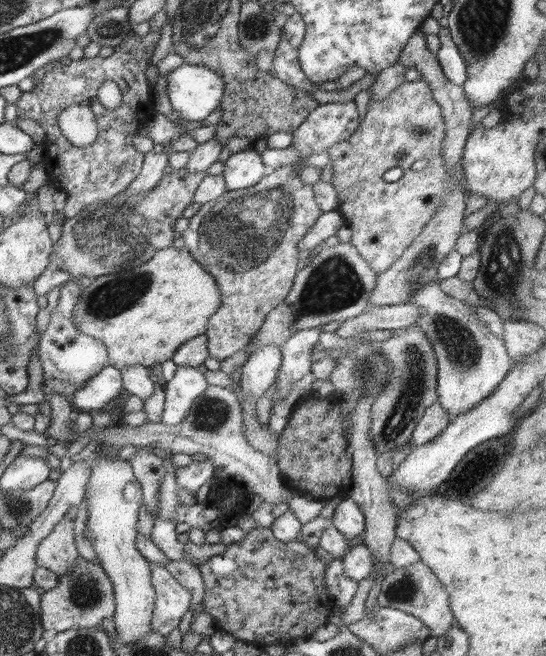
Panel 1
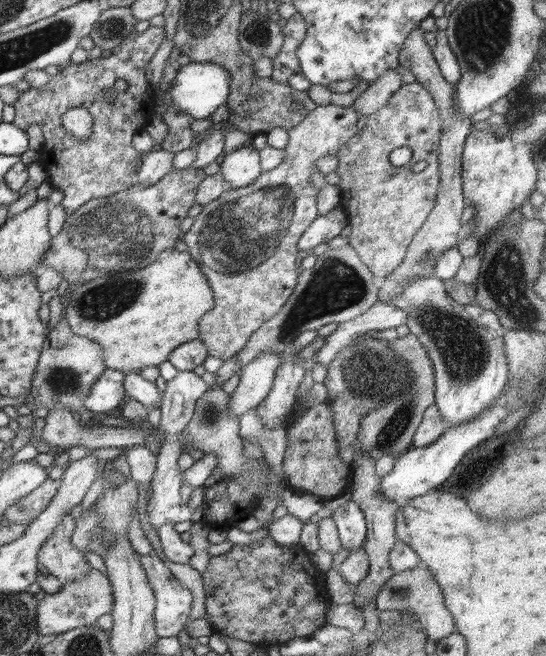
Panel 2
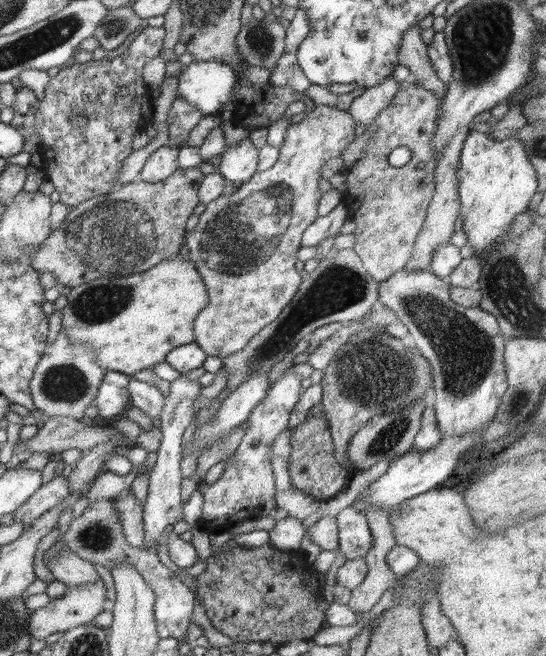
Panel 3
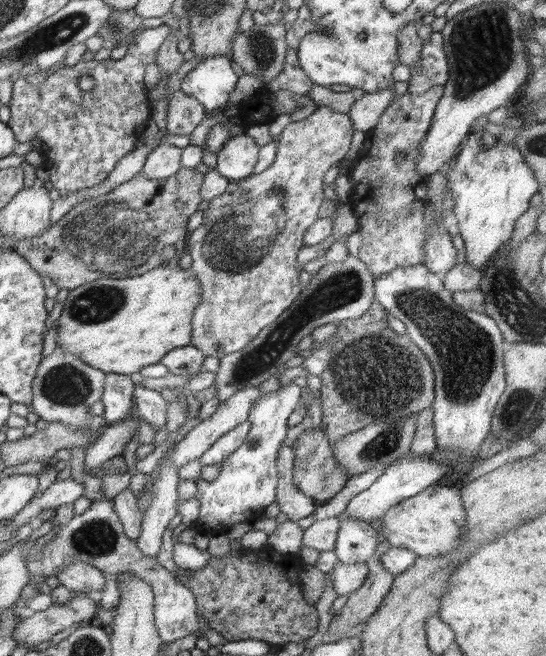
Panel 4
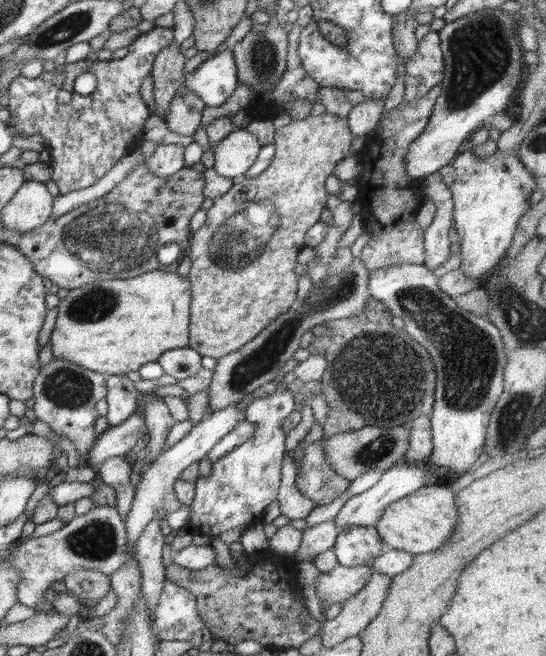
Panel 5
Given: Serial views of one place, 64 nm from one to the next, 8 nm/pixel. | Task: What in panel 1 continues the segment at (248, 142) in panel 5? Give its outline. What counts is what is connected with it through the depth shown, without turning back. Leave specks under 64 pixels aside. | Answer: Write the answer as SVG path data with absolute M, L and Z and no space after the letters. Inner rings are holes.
M250 146L232 153L224 163L221 175L228 191L235 191L254 186L266 173L261 154Z

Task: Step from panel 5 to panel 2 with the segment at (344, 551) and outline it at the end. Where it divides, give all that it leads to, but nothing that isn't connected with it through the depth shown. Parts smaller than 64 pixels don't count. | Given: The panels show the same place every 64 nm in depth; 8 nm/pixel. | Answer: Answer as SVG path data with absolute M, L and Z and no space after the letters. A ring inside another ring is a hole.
M350 501L337 508L332 516L339 532L339 539L348 552L364 546L367 535L367 522L362 509Z

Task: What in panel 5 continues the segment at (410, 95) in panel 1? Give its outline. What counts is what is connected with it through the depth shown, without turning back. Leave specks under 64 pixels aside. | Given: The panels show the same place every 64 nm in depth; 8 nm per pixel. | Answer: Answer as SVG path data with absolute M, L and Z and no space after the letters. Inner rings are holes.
M440 85L433 86L424 96L412 102L402 102L388 111L382 120L380 132L374 131L372 138L365 142L365 148L359 152L363 170L357 180L359 195L355 202L361 204L360 214L364 216L368 227L366 232L371 237L358 258L370 271L388 265L425 262L423 231L416 223L416 214L426 195L424 188L428 181L410 178L403 160L408 146L424 132L441 92Z

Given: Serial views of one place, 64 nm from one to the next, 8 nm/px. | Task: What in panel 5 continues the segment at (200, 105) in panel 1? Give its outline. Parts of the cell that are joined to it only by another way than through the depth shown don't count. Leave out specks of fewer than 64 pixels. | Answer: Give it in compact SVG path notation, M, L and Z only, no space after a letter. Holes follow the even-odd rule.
M226 48L208 57L198 68L186 73L183 85L192 90L194 94L197 94L207 106L216 107L224 104L232 96L232 92L236 90L236 87L239 86L233 52Z

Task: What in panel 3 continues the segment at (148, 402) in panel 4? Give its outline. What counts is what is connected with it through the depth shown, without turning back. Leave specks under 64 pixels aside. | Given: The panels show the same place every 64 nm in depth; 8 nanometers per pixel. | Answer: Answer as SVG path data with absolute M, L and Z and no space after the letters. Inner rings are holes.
M130 375L127 388L130 406L148 414L152 420L161 417L165 398L156 385L152 386L150 383L139 382L133 379L133 375Z

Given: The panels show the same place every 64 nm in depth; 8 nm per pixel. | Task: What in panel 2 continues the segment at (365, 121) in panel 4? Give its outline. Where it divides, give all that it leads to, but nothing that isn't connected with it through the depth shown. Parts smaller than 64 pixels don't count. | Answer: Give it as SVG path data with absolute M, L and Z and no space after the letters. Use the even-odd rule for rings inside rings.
M397 68L388 70L386 74L377 78L368 88L356 98L353 109L359 116L370 116L379 108L389 103L390 97L404 84L402 75Z

